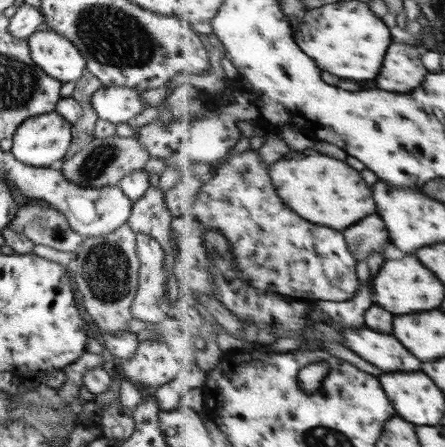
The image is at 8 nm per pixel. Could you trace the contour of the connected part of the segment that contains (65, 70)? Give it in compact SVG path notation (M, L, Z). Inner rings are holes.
M41 28L27 38L31 59L49 77L74 82L86 71L86 59L74 43L54 30Z

